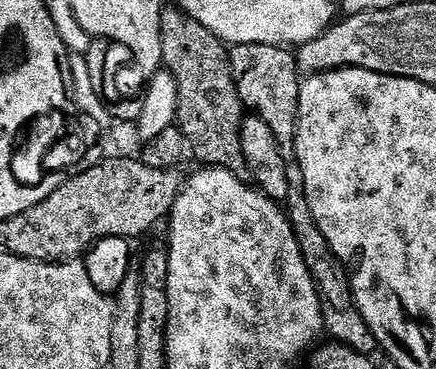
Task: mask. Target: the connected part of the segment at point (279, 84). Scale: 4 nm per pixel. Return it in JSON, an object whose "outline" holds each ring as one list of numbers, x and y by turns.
{"outline":[[237,44,230,49,230,53,231,73,244,109,261,117,269,125,269,130,273,130,273,138,277,138,279,143,281,158,285,158,285,174,289,174,285,211,301,246,305,266,319,292,319,299,323,301,323,327,326,335,334,343,344,344,354,352,374,353,377,348,375,335,369,330,357,306,348,269,333,254,329,242,325,242,325,234,321,234,321,226,317,226,317,218,313,218,313,210,309,210,309,198,305,198,305,174,301,170,301,162,297,160,295,149,301,83,296,53,282,44]]}

